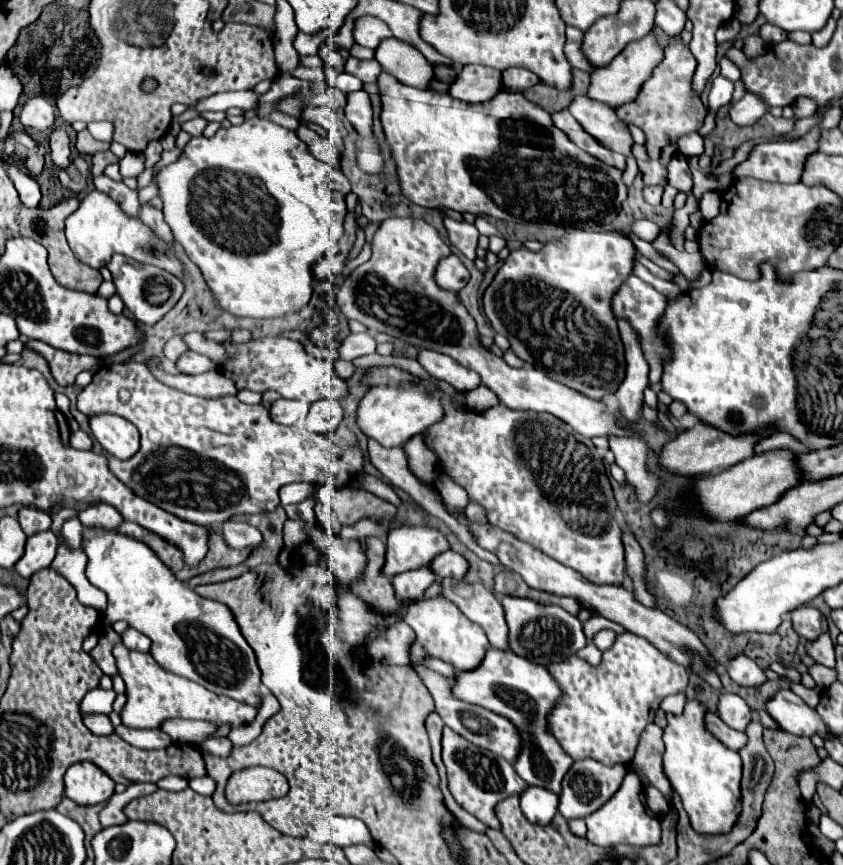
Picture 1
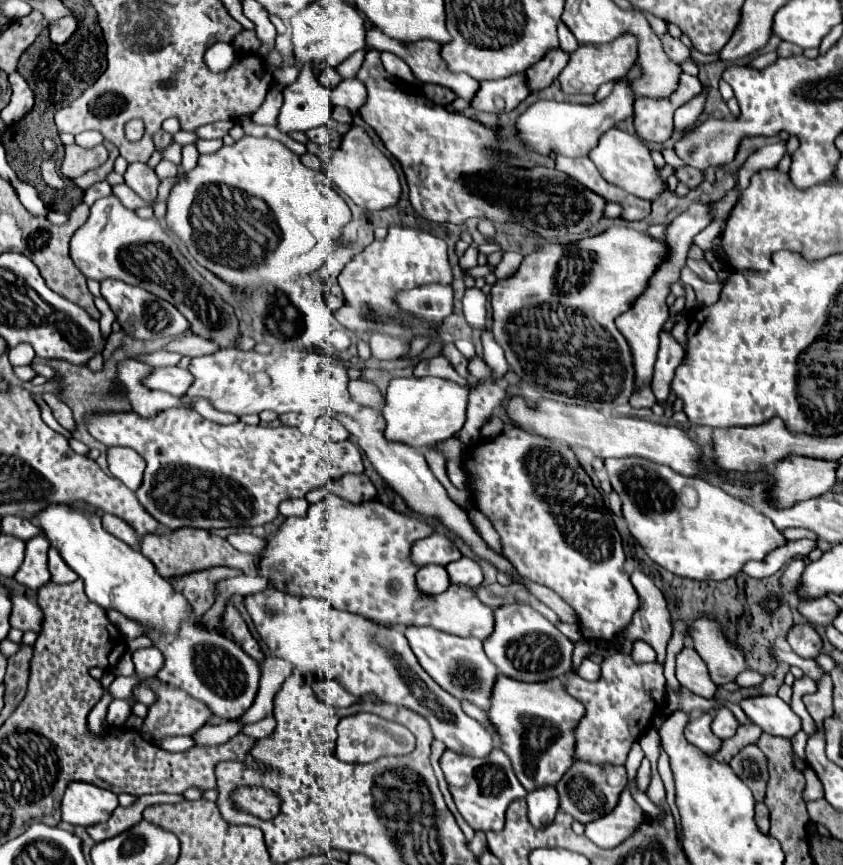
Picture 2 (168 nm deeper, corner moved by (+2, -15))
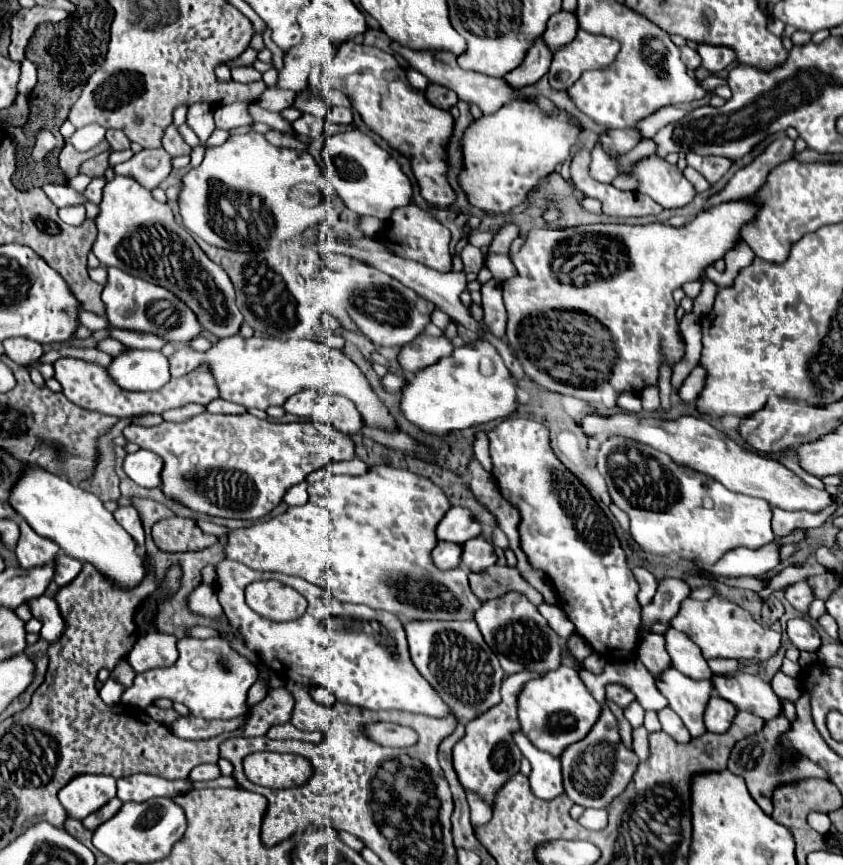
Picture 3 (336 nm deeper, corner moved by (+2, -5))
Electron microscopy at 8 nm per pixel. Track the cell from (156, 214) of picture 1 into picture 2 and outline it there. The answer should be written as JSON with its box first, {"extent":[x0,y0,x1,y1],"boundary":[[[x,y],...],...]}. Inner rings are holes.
{"extent":[125,162,161,200],"boundary":[[[143,162],[129,164],[125,172],[125,182],[143,198],[143,200],[155,200],[157,188],[161,184],[161,178],[155,174],[153,168],[149,168]]]}

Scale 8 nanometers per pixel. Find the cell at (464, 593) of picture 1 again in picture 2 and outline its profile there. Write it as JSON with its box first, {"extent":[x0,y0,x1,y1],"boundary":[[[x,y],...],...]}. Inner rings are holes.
{"extent":[249,494,493,640],"boundary":[[[329,494],[317,504],[309,504],[305,516],[287,518],[279,530],[267,536],[269,548],[259,552],[257,566],[249,572],[251,576],[263,576],[273,588],[300,596],[313,596],[327,600],[333,608],[361,614],[389,626],[431,626],[441,632],[455,636],[475,636],[485,640],[493,632],[493,610],[487,608],[471,588],[451,584],[437,596],[427,596],[417,588],[417,566],[411,562],[411,546],[415,540],[433,534],[429,520],[401,514],[379,500],[361,504],[347,502],[335,494]]]}

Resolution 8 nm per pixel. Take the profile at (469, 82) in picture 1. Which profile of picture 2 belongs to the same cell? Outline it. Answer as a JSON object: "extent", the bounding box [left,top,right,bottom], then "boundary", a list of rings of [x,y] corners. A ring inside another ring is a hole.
{"extent":[471,72,531,112],"boundary":[[[525,72],[503,78],[503,80],[485,80],[481,82],[481,88],[471,102],[473,108],[485,110],[485,112],[511,112],[521,100],[525,100],[531,94],[527,86]]]}

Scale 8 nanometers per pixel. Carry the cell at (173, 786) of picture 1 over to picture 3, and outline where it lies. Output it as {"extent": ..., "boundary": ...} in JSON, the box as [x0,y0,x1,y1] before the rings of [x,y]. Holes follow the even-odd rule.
{"extent":[189,764,219,780],"boundary":[[[217,764],[197,766],[189,778],[191,780],[215,780],[215,778],[219,778],[219,768],[217,768]]]}

